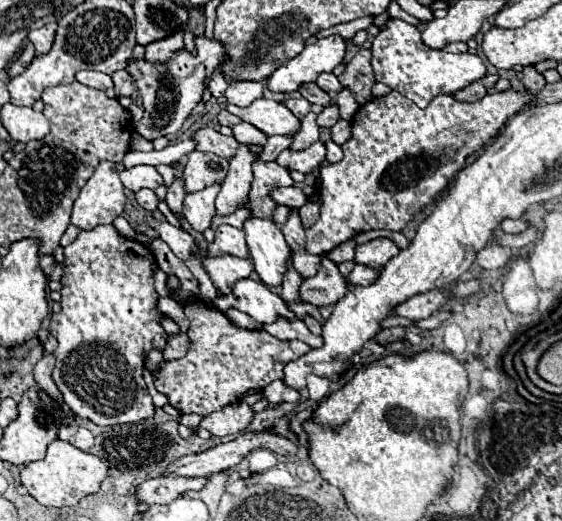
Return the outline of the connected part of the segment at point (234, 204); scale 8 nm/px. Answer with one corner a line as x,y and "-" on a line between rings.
241,145
237,155
231,159
229,173
227,173
225,181
221,183
221,191
215,199
217,215
225,217
225,215
231,215
233,211
245,207
247,193
249,193
251,181
253,181
253,173
251,173
253,159
255,159
255,155
249,151
249,145

